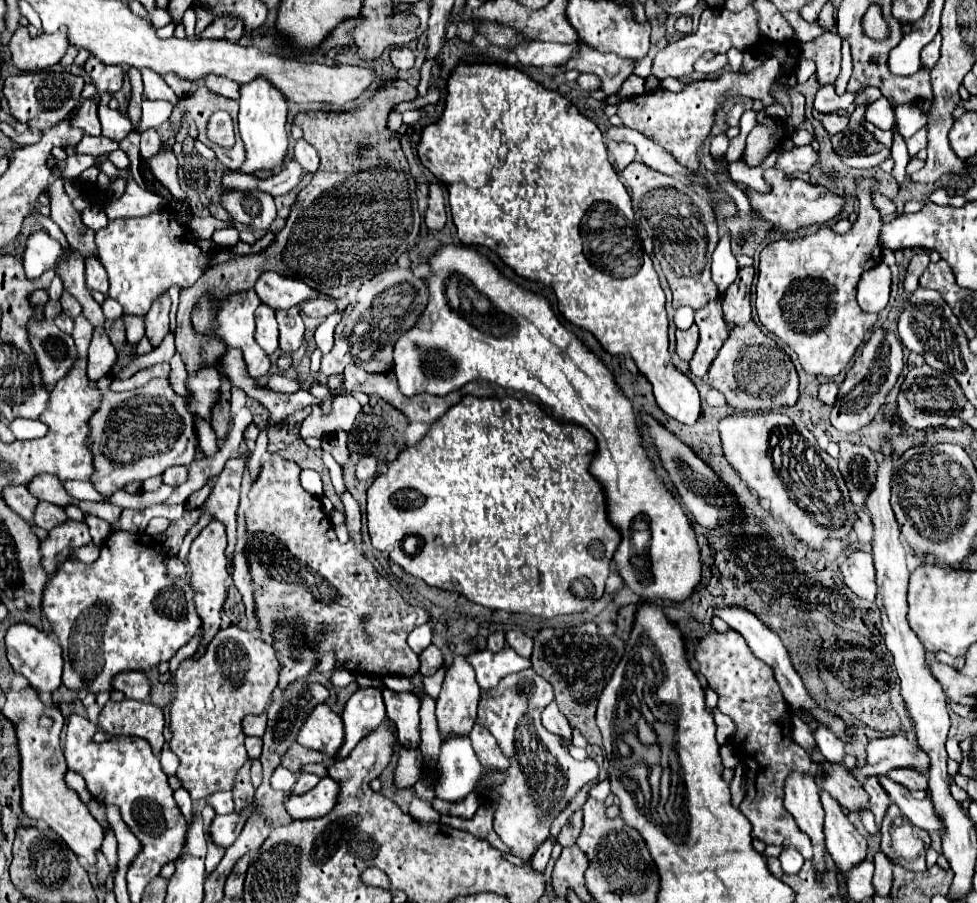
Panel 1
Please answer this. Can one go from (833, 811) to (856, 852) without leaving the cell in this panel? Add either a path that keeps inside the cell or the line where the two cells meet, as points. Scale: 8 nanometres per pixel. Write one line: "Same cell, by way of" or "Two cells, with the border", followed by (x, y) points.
Same cell, by way of (855, 851)

